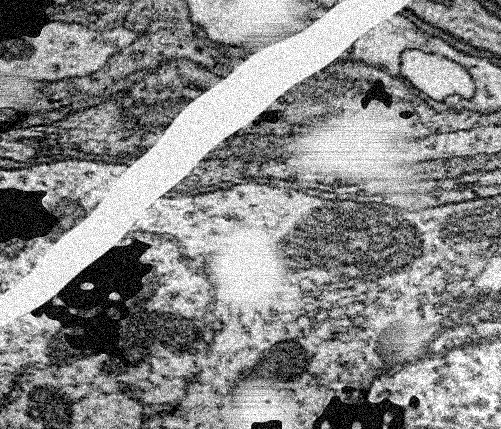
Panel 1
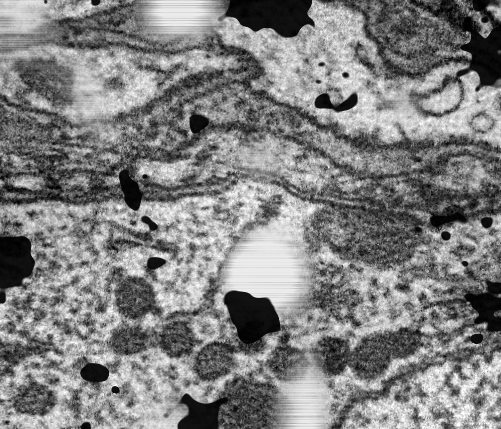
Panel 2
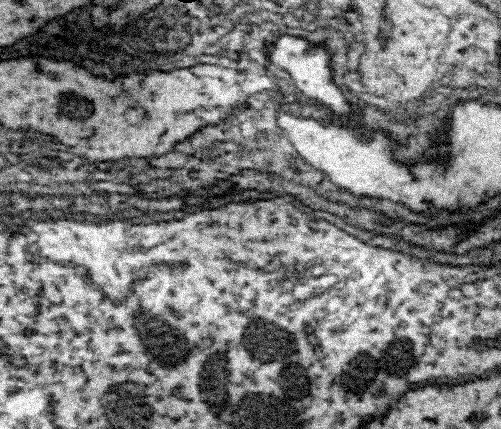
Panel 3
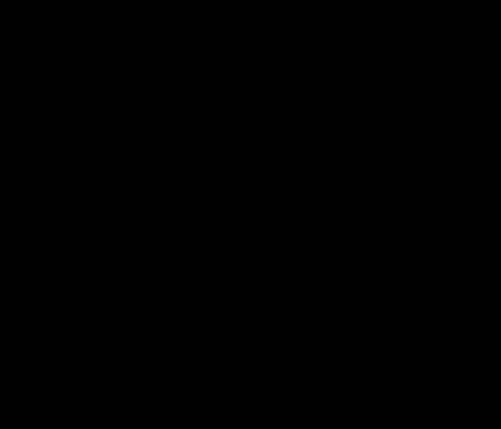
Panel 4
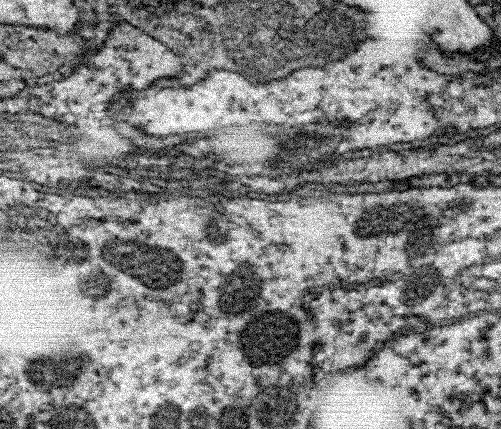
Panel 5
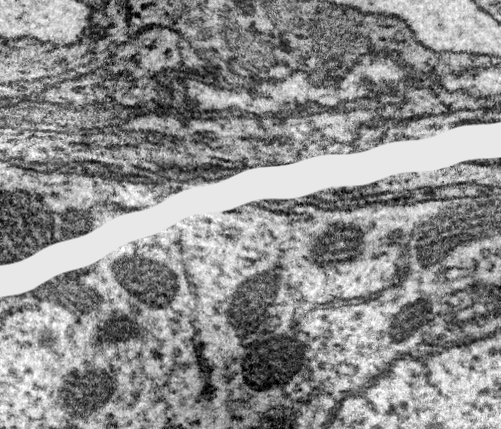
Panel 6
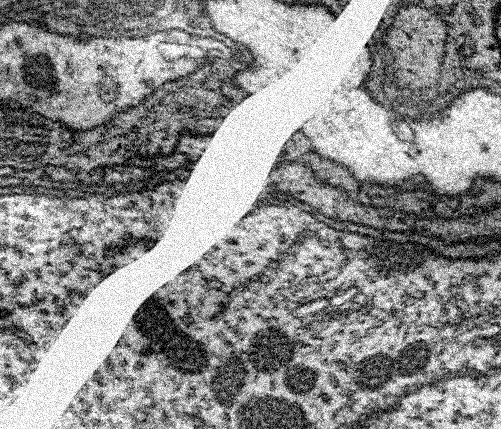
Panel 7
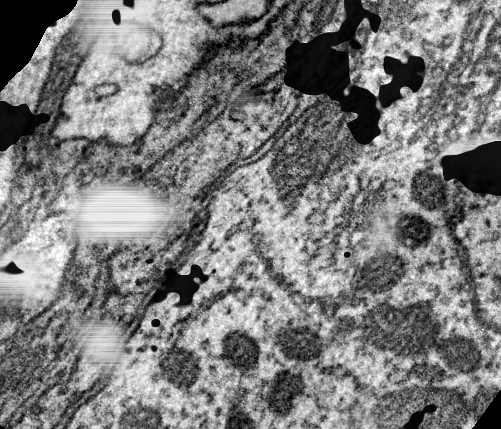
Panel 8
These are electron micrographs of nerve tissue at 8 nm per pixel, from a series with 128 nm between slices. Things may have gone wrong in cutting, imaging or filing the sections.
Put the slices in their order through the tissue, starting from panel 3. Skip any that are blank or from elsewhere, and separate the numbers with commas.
3, 7, 2, 8, 1, 6, 5

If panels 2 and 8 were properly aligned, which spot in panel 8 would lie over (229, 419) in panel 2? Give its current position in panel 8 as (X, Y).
(404, 352)

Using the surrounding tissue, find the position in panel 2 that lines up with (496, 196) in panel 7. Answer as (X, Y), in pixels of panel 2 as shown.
(477, 180)

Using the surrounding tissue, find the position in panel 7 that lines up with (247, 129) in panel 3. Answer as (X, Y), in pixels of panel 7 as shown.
(219, 106)

